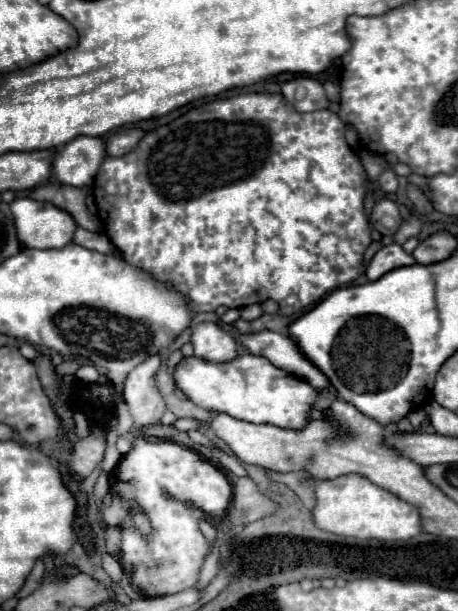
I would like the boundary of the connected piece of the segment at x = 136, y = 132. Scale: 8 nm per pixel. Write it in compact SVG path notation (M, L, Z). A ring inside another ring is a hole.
M129 128L129 130L121 130L121 132L113 134L105 146L107 156L123 156L123 154L131 152L137 146L137 142L143 138L143 134L145 132L139 128Z

